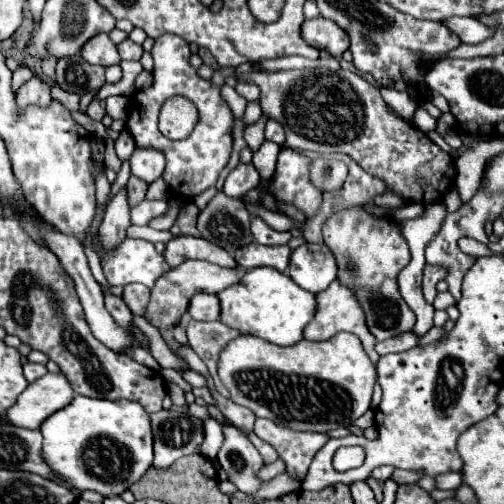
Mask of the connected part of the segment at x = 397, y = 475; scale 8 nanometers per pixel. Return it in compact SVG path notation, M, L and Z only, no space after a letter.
M395 470L391 474L391 480L401 486L401 484L415 484L419 478L413 472L407 472L407 470Z

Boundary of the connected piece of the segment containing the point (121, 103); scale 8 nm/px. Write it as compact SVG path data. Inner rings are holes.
M111 96L111 98L107 98L107 114L113 120L125 120L127 118L127 104L129 104L129 100L125 96Z

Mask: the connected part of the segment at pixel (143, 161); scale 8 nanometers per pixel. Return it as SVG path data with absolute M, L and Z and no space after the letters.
M135 148L131 160L131 174L145 180L147 184L151 184L153 180L157 180L163 174L165 168L165 156L163 152L155 150L155 148Z

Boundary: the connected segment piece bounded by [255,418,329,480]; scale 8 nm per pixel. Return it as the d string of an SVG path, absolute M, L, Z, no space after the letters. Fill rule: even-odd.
M263 418L255 422L255 434L277 450L279 458L285 462L285 472L295 480L307 476L315 452L329 440L327 434L295 432Z

